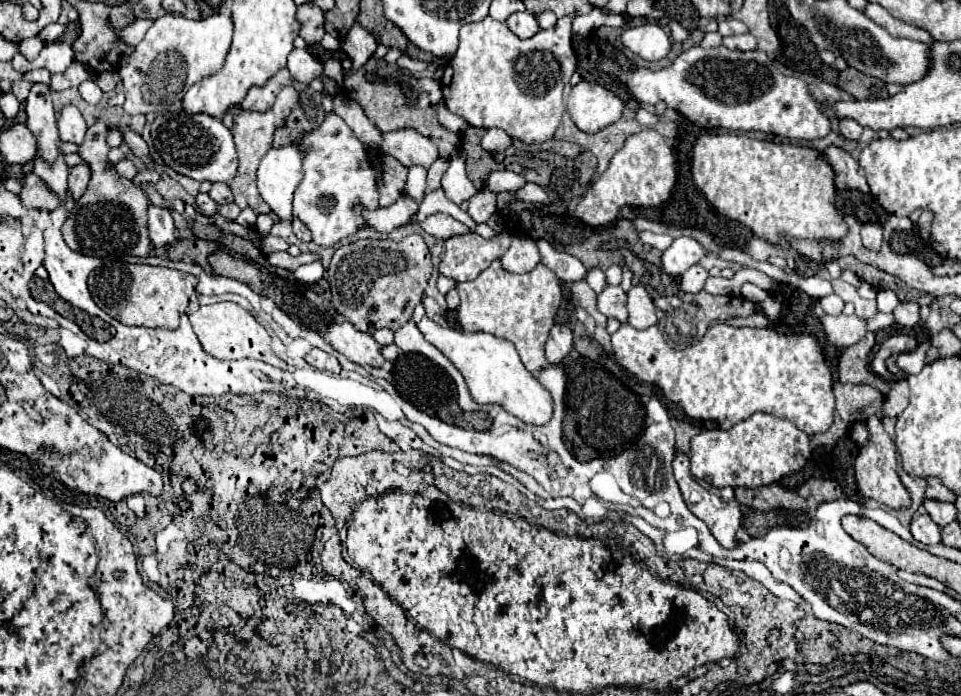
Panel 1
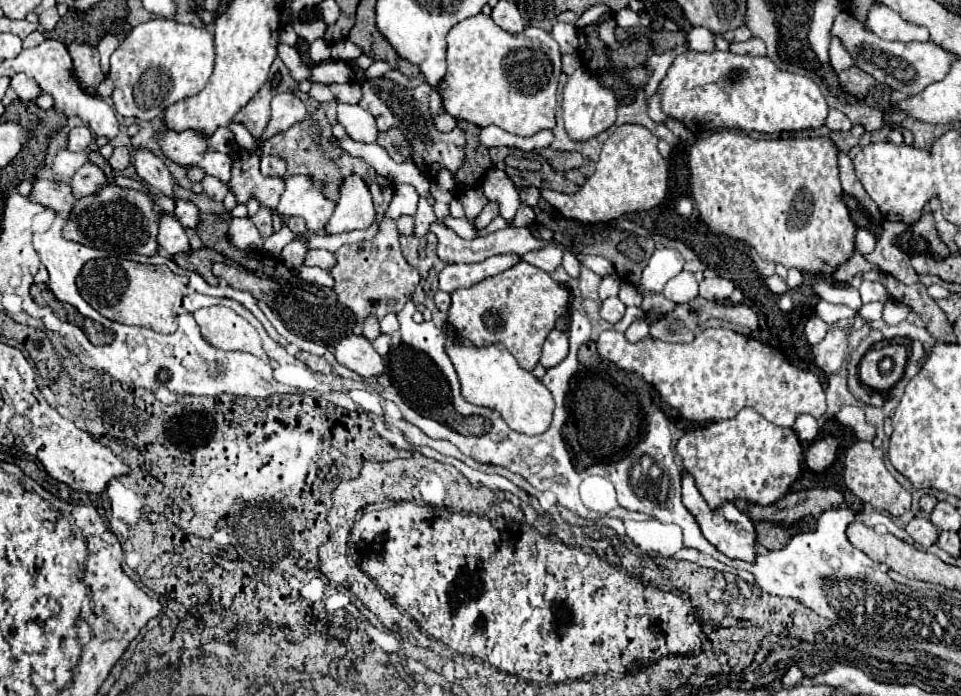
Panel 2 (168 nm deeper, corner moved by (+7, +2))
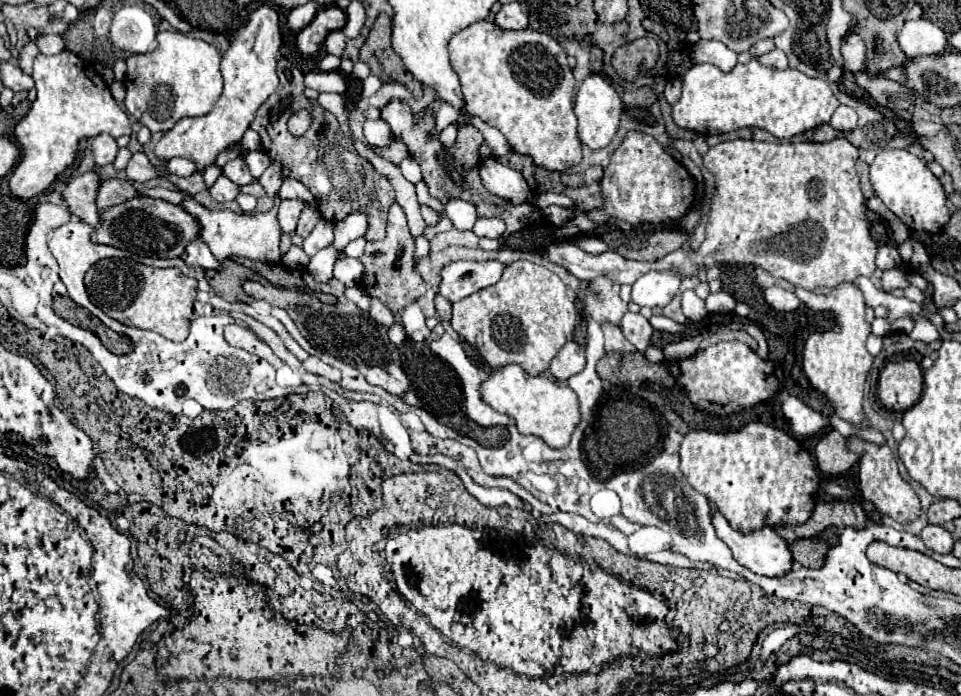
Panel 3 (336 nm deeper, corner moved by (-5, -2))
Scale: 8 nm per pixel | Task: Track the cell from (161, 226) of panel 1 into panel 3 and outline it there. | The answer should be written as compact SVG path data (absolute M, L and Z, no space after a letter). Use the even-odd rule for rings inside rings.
M194 239L186 245L186 253L184 253L184 263L188 267L202 267L202 269L220 269L220 261L214 259L214 255L208 251L206 243L202 243L200 239Z

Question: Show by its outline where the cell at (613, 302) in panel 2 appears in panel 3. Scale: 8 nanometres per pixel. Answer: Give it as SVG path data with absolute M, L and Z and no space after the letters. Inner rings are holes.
M624 313L622 321L620 321L622 333L624 337L642 353L648 345L650 345L650 337L652 337L652 325L648 323L648 319L644 319L640 313Z

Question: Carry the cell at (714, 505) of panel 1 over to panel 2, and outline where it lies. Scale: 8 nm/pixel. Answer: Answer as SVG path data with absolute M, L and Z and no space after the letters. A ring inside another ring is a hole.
M684 473L684 477L682 477L682 501L684 501L686 509L698 521L698 525L702 529L702 535L720 553L724 553L730 559L742 559L742 561L748 561L748 563L756 561L756 549L754 549L754 545L756 545L756 529L754 529L754 523L744 513L740 513L732 503L724 503L718 511L712 511L708 507L708 503L704 501L704 497L700 495L700 491L696 489L694 479L688 473Z

